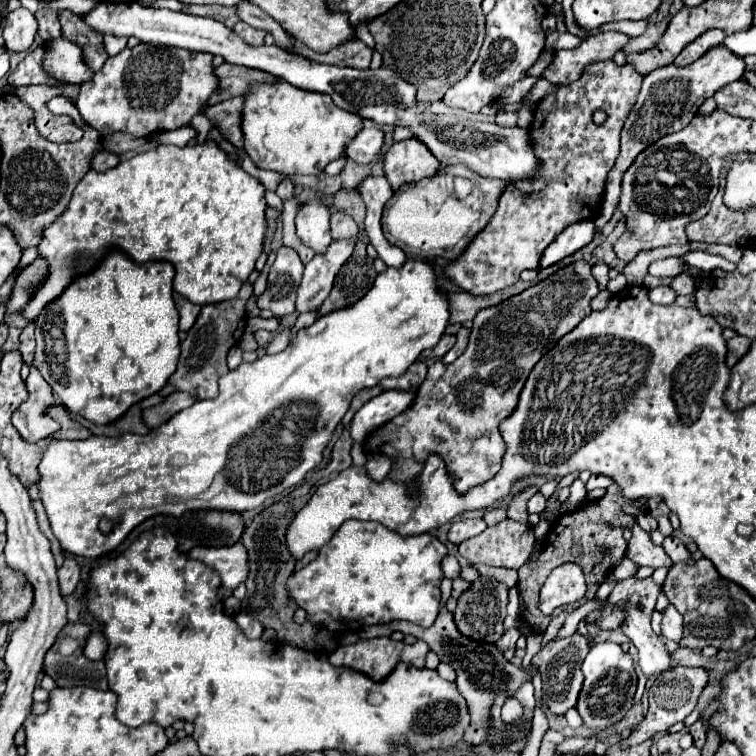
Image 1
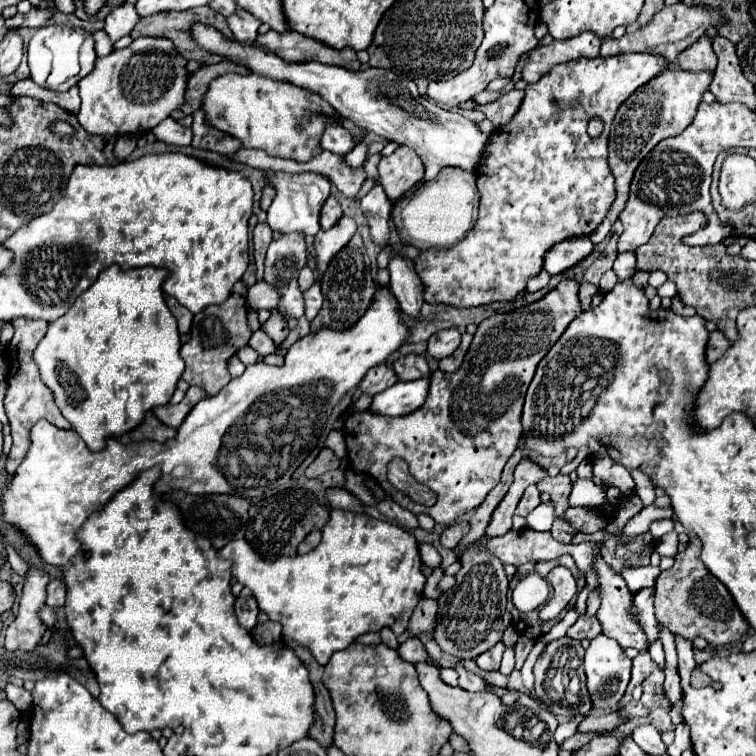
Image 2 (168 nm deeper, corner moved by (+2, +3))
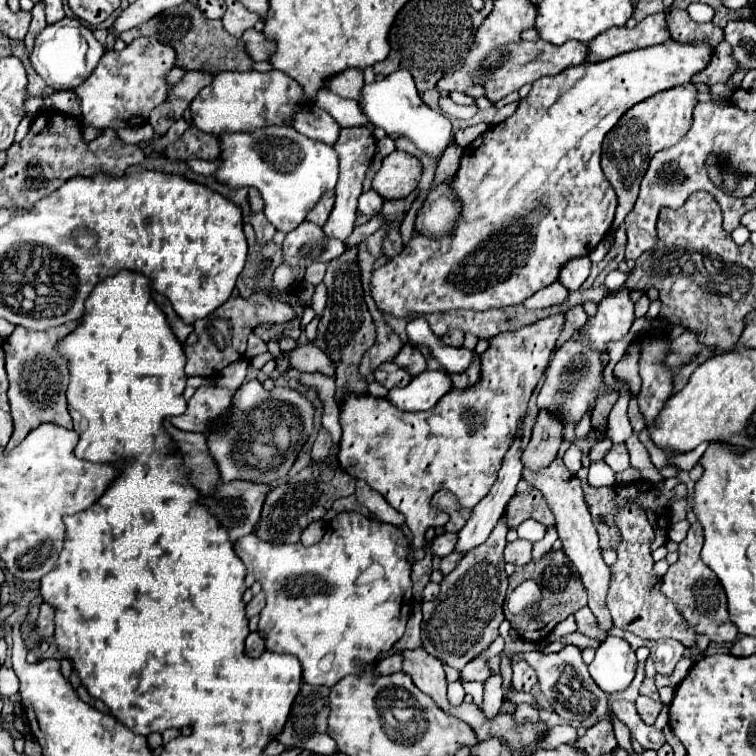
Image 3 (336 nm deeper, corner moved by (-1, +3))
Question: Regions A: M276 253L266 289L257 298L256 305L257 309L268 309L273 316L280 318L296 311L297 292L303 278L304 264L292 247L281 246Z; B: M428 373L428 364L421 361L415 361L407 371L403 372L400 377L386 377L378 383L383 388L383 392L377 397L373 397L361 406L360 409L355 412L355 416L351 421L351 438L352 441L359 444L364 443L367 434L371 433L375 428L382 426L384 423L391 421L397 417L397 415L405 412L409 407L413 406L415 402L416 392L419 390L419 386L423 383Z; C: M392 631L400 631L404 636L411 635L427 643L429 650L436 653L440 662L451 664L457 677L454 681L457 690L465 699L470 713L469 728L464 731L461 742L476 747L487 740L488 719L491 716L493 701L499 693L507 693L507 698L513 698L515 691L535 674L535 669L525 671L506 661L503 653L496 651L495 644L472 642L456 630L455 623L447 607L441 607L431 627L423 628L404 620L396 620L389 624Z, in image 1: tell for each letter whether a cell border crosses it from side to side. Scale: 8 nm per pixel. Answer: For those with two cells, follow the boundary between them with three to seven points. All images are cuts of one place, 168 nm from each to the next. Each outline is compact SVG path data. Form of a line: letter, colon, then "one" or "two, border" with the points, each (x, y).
A: one
B: two, border (384, 390), (401, 389), (415, 392)
C: one

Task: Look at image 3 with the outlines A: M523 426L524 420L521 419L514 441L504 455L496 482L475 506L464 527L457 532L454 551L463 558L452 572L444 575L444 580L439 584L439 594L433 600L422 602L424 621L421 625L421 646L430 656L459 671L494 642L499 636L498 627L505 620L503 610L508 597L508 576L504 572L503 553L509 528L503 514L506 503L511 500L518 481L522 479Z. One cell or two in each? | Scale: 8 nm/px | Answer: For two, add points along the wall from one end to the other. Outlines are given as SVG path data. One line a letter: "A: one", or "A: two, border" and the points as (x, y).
A: two, border (502, 519), (495, 524), (482, 543), (463, 555)

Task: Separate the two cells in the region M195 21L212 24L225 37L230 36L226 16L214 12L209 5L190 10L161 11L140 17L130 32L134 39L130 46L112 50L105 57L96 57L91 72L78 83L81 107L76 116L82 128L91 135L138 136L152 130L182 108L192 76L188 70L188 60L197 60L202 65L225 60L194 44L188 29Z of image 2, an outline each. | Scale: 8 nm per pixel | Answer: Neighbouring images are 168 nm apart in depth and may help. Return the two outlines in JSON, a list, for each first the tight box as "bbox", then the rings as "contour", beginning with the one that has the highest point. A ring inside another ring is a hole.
[{"bbox":[130,5,230,65],"contour":[[[209,5],[201,6],[198,8],[190,8],[190,10],[181,10],[181,11],[161,11],[152,14],[151,16],[140,17],[137,25],[131,30],[130,35],[133,39],[139,37],[165,37],[170,38],[171,41],[177,47],[177,51],[183,55],[183,57],[188,60],[197,60],[202,63],[202,65],[209,65],[216,62],[224,61],[225,59],[221,56],[217,56],[217,54],[211,54],[211,52],[206,52],[202,50],[202,48],[198,48],[197,44],[194,44],[190,35],[188,35],[188,29],[195,21],[204,22],[205,24],[212,24],[212,26],[216,26],[217,30],[221,33],[224,33],[225,37],[230,36],[228,23],[226,20],[226,16],[219,14],[218,12],[214,12]]]},{"bbox":[76,37,192,136],"contour":[[[139,37],[130,46],[112,50],[108,56],[96,57],[91,72],[78,83],[81,107],[76,115],[79,124],[91,135],[125,136],[152,130],[162,120],[172,116],[186,102],[186,88],[192,73],[188,70],[187,58],[177,51],[170,38]]]}]

